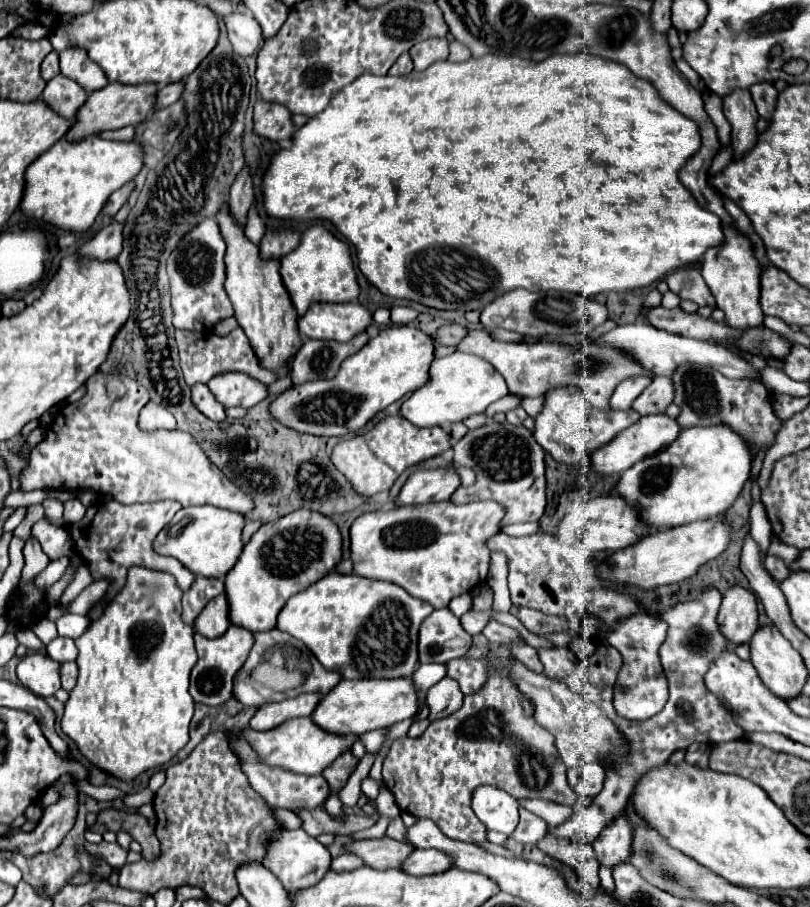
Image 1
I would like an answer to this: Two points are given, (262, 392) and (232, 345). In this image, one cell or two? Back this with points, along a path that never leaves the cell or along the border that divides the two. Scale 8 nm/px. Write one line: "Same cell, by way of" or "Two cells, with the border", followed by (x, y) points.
Two cells, with the border (207, 383), (217, 374), (237, 371), (238, 373), (250, 374), (250, 377), (258, 378), (261, 382), (264, 382), (264, 385), (269, 385)

